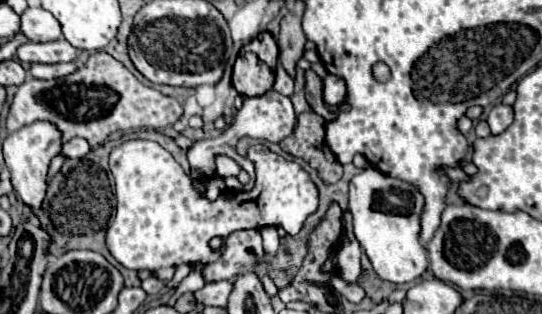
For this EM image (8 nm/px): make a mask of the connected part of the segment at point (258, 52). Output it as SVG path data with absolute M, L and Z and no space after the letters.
M260 33L238 53L232 71L232 85L242 97L264 95L274 83L278 45L270 33Z

